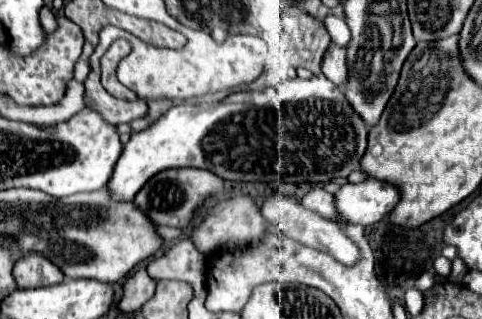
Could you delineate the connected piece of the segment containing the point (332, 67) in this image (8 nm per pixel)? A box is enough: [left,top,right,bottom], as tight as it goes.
[323,44,349,88]

